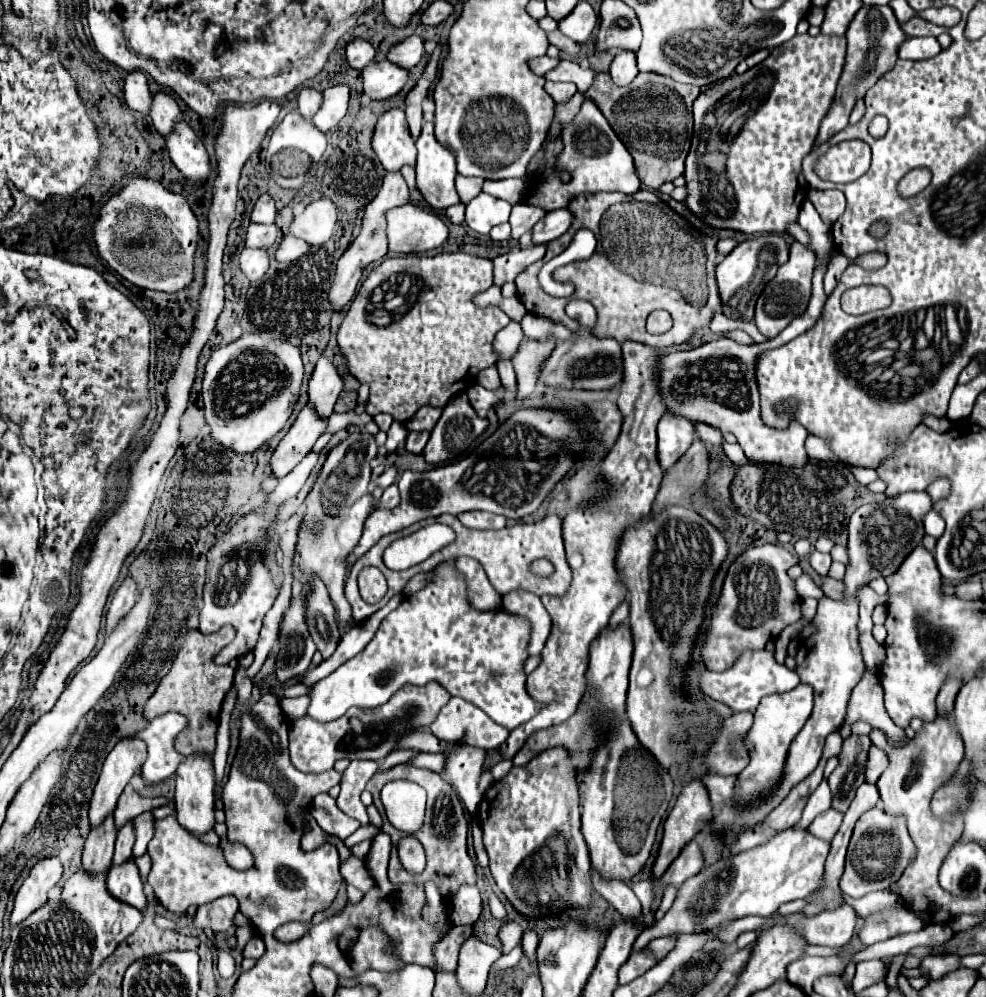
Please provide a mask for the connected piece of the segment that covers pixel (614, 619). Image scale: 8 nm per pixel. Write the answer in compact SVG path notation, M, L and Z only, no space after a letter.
M623 600L623 604L619 604L617 610L613 612L609 624L617 626L617 624L621 624L621 620L627 620L627 616L629 616L629 604L627 604L627 600Z

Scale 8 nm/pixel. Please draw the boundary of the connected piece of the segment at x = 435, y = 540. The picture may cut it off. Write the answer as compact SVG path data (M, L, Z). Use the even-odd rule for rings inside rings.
M429 524L409 534L407 538L399 538L391 546L387 546L383 554L383 562L389 570L407 570L427 560L433 552L441 550L443 546L451 544L455 539L456 534L449 526Z

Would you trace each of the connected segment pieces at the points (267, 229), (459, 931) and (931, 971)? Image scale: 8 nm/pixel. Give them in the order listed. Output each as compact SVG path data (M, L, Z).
M249 224L247 236L245 236L245 248L269 248L277 238L277 226L275 224Z
M451 926L447 936L435 946L435 960L441 970L453 970L457 968L457 956L461 944L473 934L473 928L461 928L461 926Z
M929 954L919 964L923 976L927 980L939 980L949 972L961 968L961 956L955 954Z

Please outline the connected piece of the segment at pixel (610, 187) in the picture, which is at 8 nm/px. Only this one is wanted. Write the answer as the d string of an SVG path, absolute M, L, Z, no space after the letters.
M583 100L581 110L573 118L573 122L563 126L561 140L563 140L563 150L557 160L557 172L569 172L571 180L561 182L557 172L551 172L539 184L537 192L533 192L533 196L525 200L527 204L537 204L539 208L545 208L549 212L549 210L565 208L575 194L615 192L615 190L623 194L635 194L641 188L641 182L635 174L633 158L629 156L627 148L617 138L617 134L611 130L601 110L591 100Z

